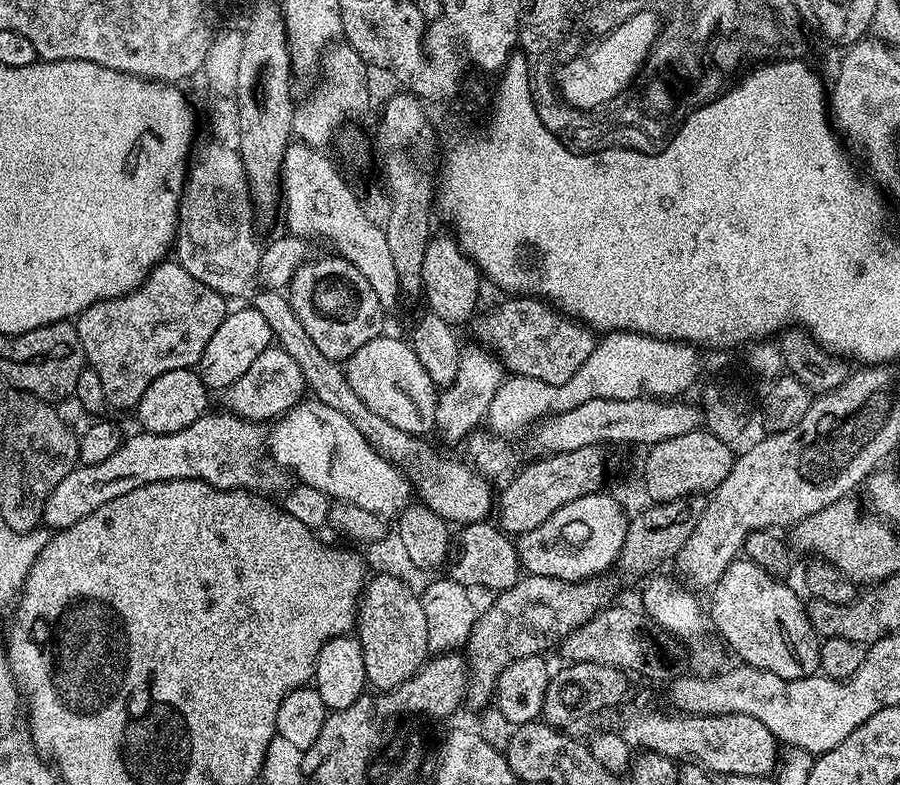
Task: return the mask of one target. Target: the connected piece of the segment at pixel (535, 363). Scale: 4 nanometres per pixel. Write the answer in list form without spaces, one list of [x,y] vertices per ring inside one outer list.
[[[516,294],[511,298],[504,298],[493,312],[482,316],[479,317],[479,320],[481,319],[479,341],[491,349],[505,369],[514,376],[538,378],[538,382],[562,386],[562,382],[570,382],[570,378],[574,378],[574,374],[582,370],[582,362],[586,362],[586,358],[590,358],[590,354],[596,349],[597,337],[593,329],[565,316],[553,305],[535,296]]]

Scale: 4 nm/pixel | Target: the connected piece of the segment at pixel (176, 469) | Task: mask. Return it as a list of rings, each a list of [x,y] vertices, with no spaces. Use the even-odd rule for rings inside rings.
[[[222,410],[217,416],[206,414],[198,418],[186,430],[174,434],[150,434],[137,431],[137,436],[132,436],[121,443],[120,448],[106,458],[106,462],[77,466],[46,498],[44,503],[43,523],[49,529],[59,530],[74,526],[74,522],[82,522],[86,514],[94,514],[98,506],[119,498],[121,494],[130,494],[130,490],[138,490],[138,486],[146,486],[154,482],[166,482],[167,480],[201,480],[215,488],[243,488],[246,492],[257,494],[272,494],[284,484],[286,473],[272,458],[268,450],[268,432],[263,423],[252,423],[229,410]]]

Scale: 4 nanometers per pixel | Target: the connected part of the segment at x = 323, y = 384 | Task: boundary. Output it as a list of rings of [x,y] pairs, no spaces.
[[[273,290],[263,291],[258,310],[266,322],[269,323],[271,332],[277,345],[282,347],[295,362],[302,368],[305,374],[307,389],[317,400],[321,400],[326,406],[334,406],[334,410],[342,410],[358,430],[374,446],[376,451],[391,460],[397,468],[403,470],[409,481],[420,491],[419,499],[434,514],[447,520],[449,525],[463,526],[465,524],[479,524],[487,521],[488,516],[494,512],[494,488],[492,488],[483,475],[477,474],[467,463],[459,464],[456,460],[443,460],[430,445],[427,439],[408,435],[406,430],[400,430],[374,414],[366,402],[355,396],[354,390],[348,385],[345,369],[339,363],[330,359],[329,353],[320,344],[313,342],[302,324],[300,324],[287,295]]]

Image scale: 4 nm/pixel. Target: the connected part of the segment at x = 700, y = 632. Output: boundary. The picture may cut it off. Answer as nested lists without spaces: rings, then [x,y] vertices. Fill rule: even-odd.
[[[652,574],[647,577],[646,582],[648,582],[648,585],[644,588],[643,611],[652,619],[657,629],[663,630],[669,637],[671,637],[670,635],[677,636],[680,640],[689,640],[692,643],[688,648],[688,652],[692,655],[691,671],[695,675],[703,677],[717,676],[719,672],[725,671],[725,645],[720,642],[715,642],[716,644],[704,644],[708,640],[708,632],[711,633],[713,627],[705,605],[703,608],[700,605],[699,598],[695,596],[697,593],[691,587],[685,586],[683,583],[680,583],[680,585],[668,576],[658,575],[660,574]]]

